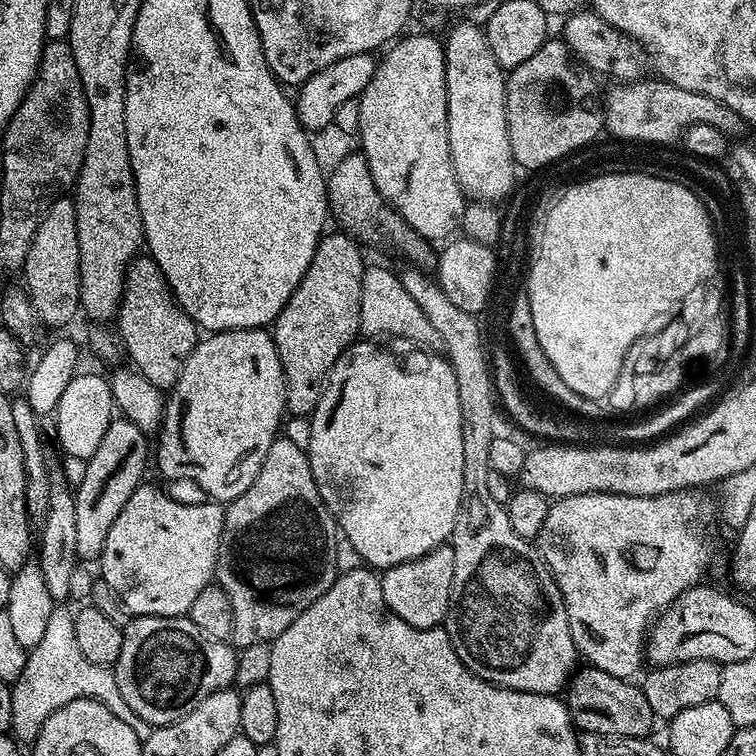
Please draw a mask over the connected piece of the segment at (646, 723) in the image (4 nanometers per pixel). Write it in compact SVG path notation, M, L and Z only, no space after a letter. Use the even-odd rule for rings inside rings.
M581 667L571 677L566 688L568 712L572 715L573 720L571 723L577 729L580 727L581 733L618 734L630 738L647 737L648 731L651 730L652 723L654 723L654 717L650 710L650 702L646 702L643 687L636 685L635 688L631 679L611 676L610 673L601 668L584 667L584 669Z

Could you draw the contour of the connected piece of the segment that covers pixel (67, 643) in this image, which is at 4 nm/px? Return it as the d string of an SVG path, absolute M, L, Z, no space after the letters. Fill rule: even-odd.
M68 606L53 607L50 618L46 621L46 631L42 633L38 646L27 649L26 666L22 666L22 674L18 674L18 678L11 681L11 735L20 742L34 741L38 738L46 718L50 718L54 710L66 706L66 702L85 698L102 702L141 738L150 735L153 725L147 724L145 720L138 718L138 714L134 714L134 710L130 710L126 698L122 698L122 690L118 690L115 671L112 668L94 666L94 662L82 655L82 649L74 639L73 609L64 607Z

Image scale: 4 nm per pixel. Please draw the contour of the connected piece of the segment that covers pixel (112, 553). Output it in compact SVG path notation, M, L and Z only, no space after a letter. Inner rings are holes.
M141 483L134 494L130 494L130 502L122 506L122 514L114 518L114 526L110 526L110 534L106 534L106 546L98 559L99 575L114 586L132 616L187 616L190 606L194 606L194 598L198 598L207 584L213 583L216 575L224 508L216 502L183 504L148 483Z

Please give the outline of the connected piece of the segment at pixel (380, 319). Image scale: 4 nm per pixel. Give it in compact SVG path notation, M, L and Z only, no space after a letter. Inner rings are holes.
M365 267L362 274L360 331L368 338L397 336L400 340L413 340L414 345L428 350L439 349L442 344L438 330L434 330L434 326L430 326L430 318L422 314L422 306L418 306L418 302L406 294L406 286L402 286L399 275L388 268Z

